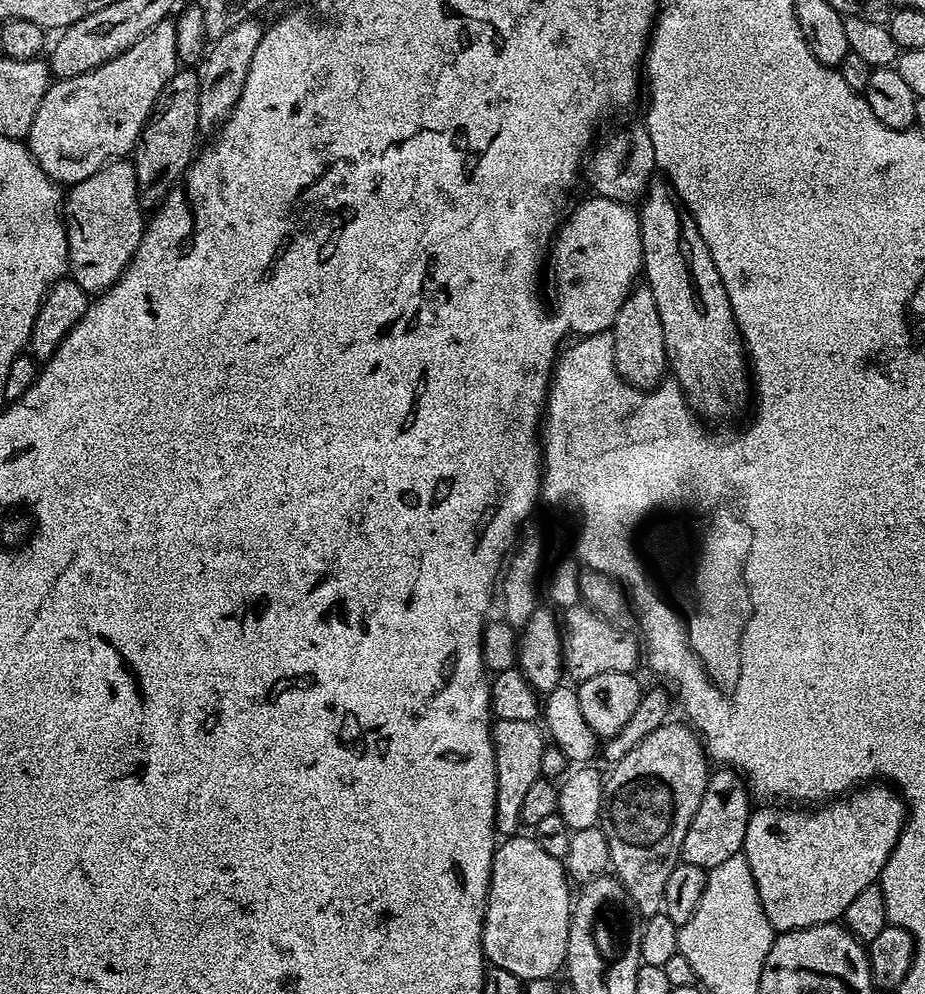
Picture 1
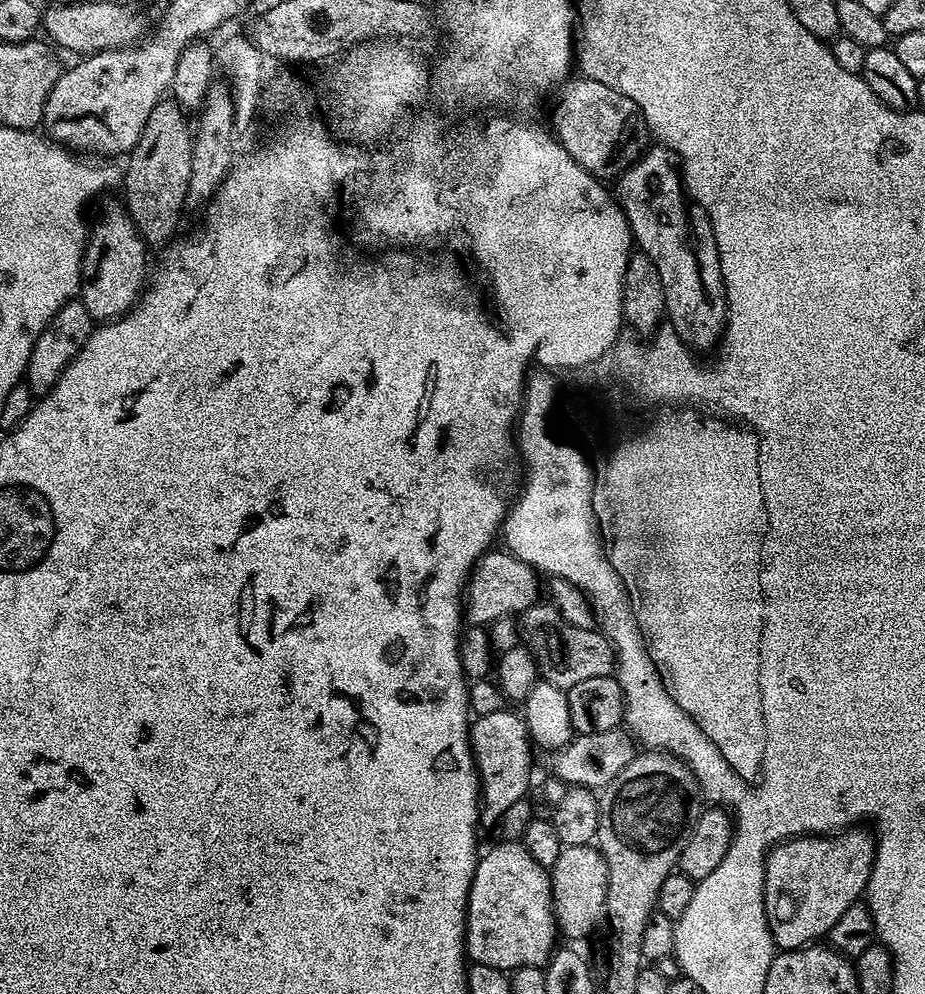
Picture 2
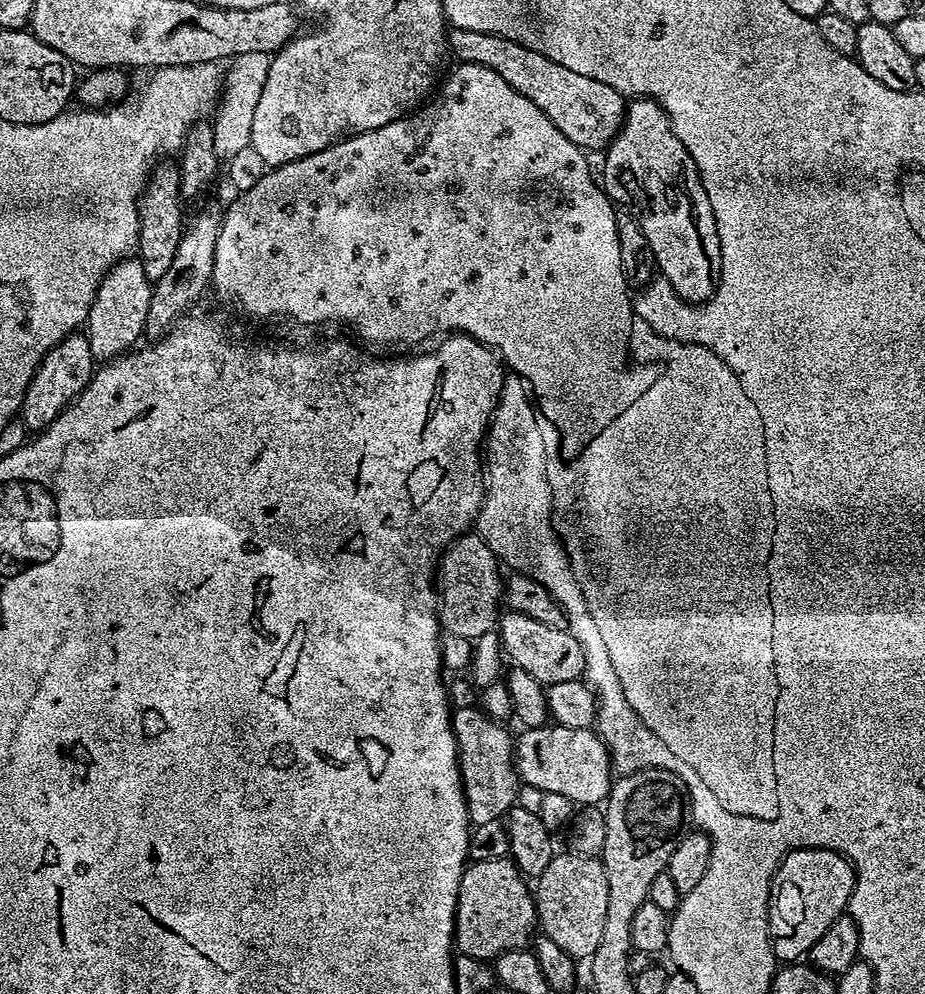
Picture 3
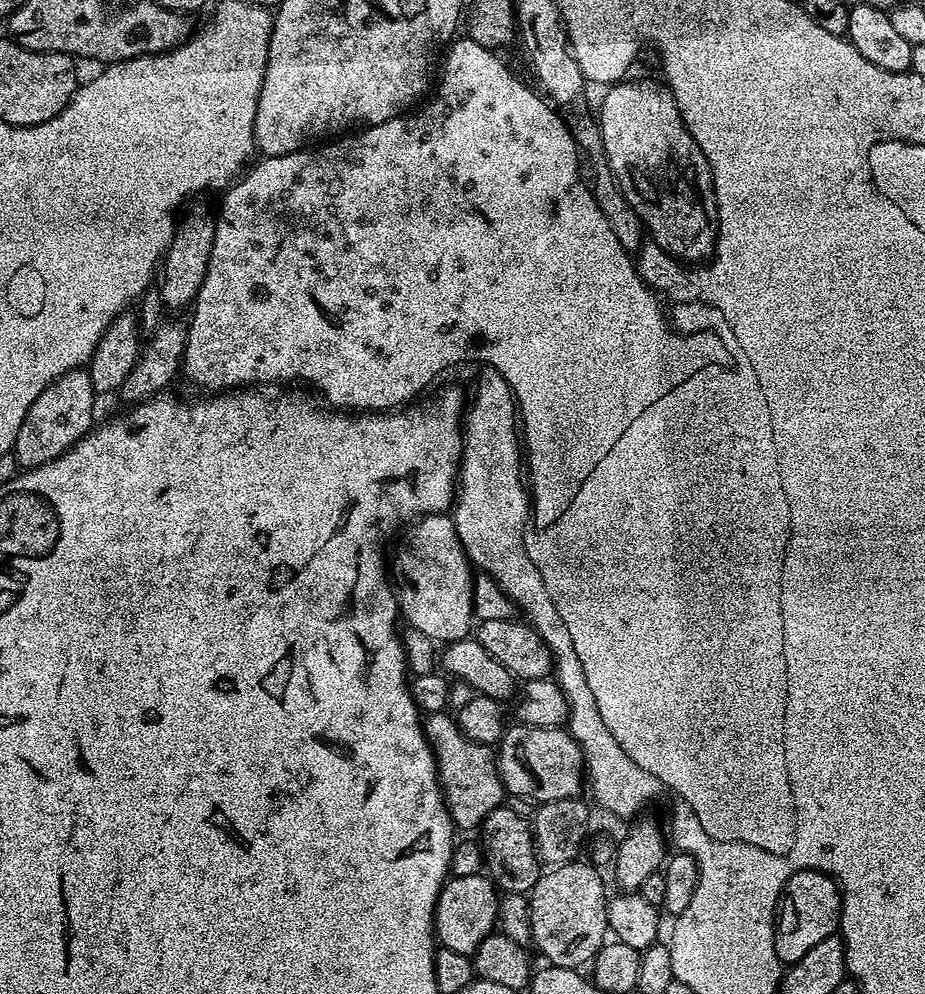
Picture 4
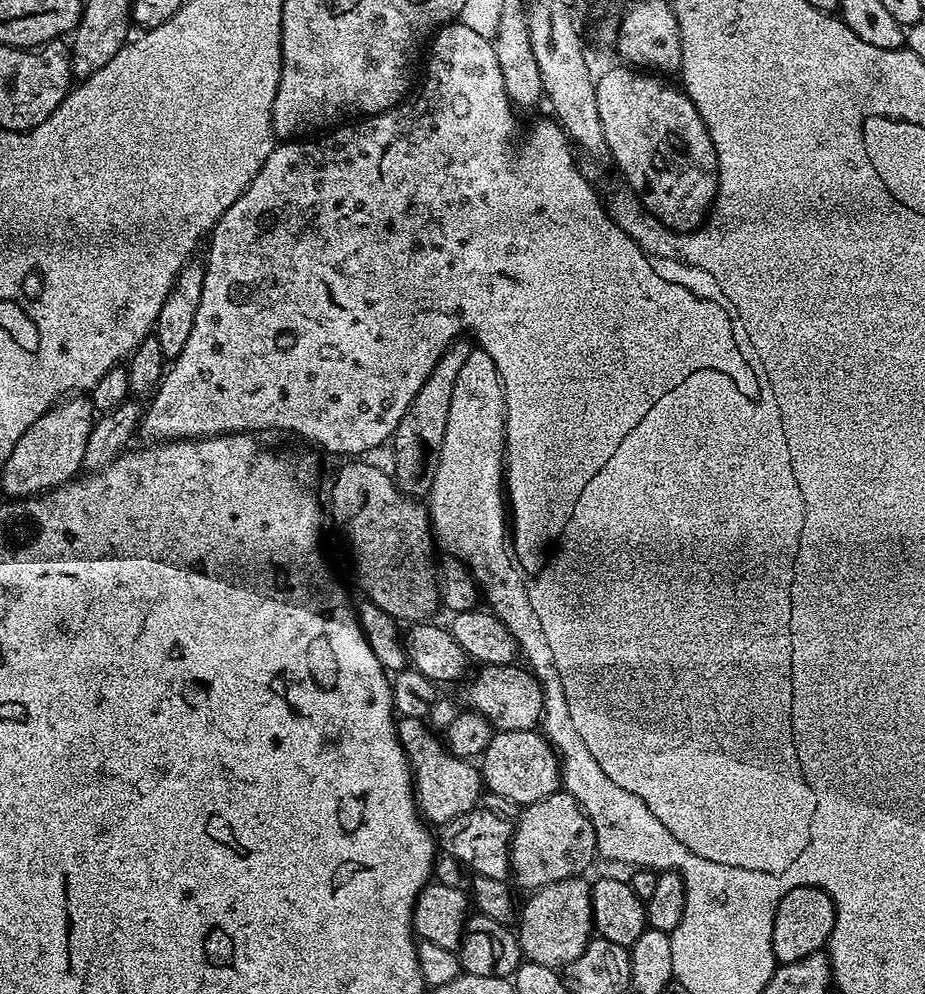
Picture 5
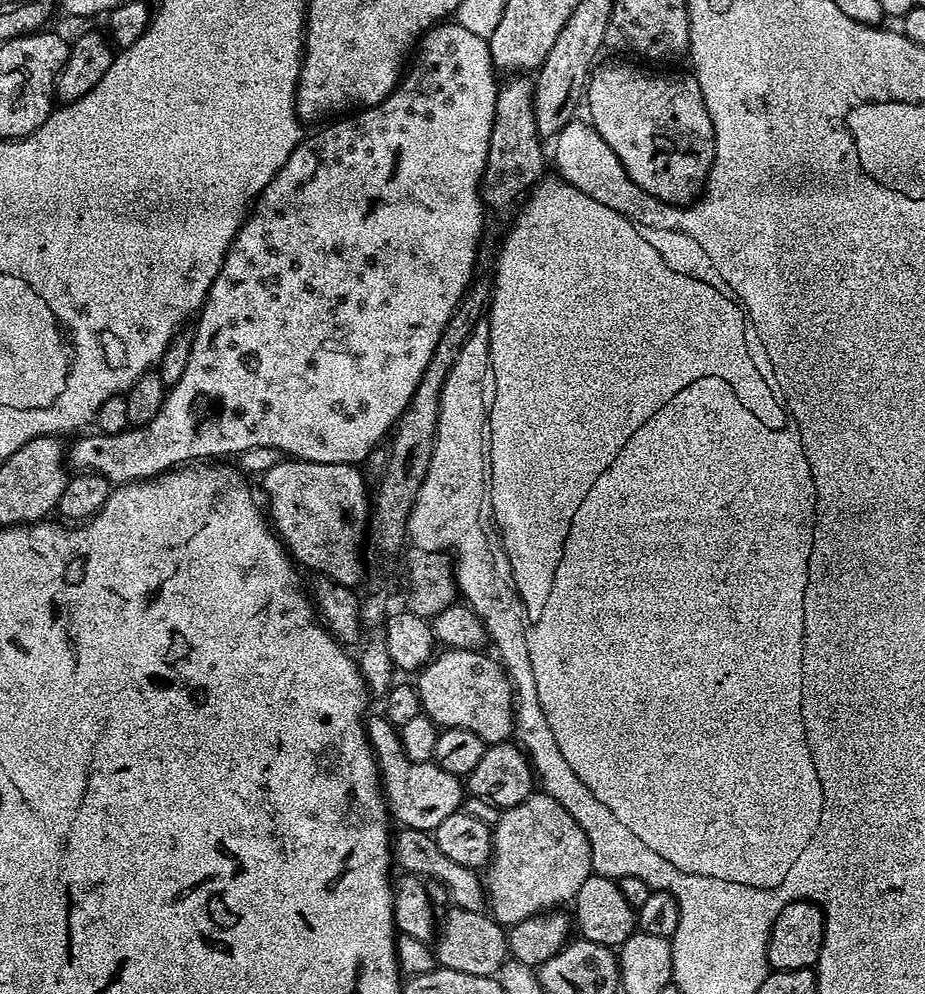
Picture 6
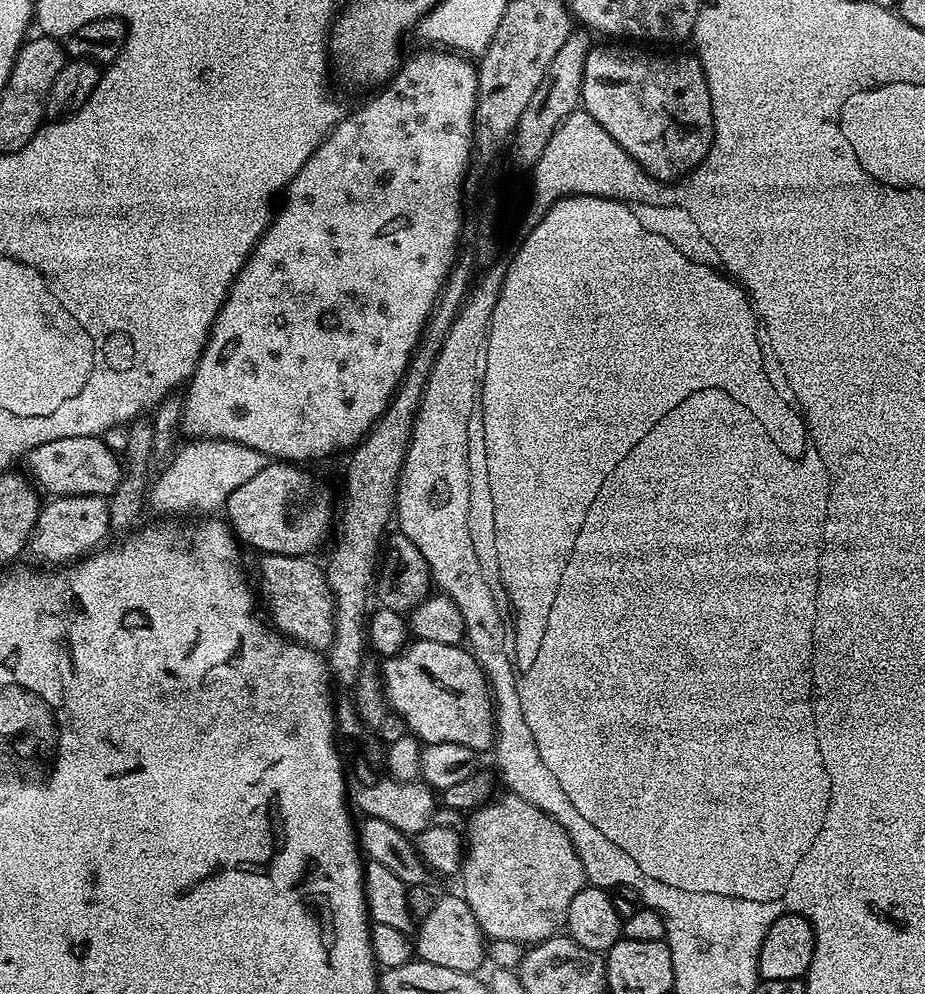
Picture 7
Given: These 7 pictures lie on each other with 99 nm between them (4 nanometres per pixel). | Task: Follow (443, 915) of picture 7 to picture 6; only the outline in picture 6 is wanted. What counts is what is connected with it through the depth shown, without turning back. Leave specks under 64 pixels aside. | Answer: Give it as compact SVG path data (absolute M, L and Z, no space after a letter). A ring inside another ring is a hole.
M452 906L444 913L446 913L444 925L441 928L439 925L438 935L434 940L437 965L450 970L458 970L462 974L495 977L504 961L510 956L505 929L497 924L491 915L484 912L462 910Z

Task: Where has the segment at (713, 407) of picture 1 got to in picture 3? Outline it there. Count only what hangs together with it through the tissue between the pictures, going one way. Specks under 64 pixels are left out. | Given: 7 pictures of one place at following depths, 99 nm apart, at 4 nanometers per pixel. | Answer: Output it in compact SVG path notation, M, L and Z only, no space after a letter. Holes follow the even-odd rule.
M636 98L627 105L624 124L606 155L604 195L636 217L667 284L688 304L705 304L720 283L720 239L714 210L710 210L710 198L706 198L694 158L678 142L659 100Z

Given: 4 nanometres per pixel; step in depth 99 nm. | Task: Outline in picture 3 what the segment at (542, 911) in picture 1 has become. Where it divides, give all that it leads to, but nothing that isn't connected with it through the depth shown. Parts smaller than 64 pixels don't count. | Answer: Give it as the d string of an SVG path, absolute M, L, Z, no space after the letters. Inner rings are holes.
M511 859L471 861L465 867L458 890L455 951L492 962L504 952L525 947L533 939L532 927L535 929L538 924L534 892L528 884Z

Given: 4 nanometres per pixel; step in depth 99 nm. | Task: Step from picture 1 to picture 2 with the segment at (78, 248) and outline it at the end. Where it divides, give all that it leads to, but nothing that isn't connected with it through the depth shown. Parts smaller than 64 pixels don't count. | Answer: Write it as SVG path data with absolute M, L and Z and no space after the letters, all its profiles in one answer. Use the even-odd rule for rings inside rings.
M119 199L118 201L110 201L97 214L96 221L93 224L91 221L90 231L87 233L84 245L84 261L80 271L78 298L86 306L86 310L92 316L93 321L107 322L114 320L118 316L124 316L127 312L131 312L136 307L146 287L146 277L150 272L148 252L150 252L149 245L145 243L135 226L135 222L132 221L131 214L128 213L128 209Z

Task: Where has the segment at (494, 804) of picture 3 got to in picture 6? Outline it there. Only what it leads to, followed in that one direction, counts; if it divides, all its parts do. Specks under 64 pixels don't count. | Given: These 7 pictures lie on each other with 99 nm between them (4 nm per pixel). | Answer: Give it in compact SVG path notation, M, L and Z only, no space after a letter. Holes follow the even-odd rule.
M383 714L371 716L369 715L364 721L364 732L368 735L368 744L376 755L376 767L380 770L380 782L384 790L384 803L388 806L391 819L395 823L397 820L397 825L406 828L422 830L429 834L435 833L436 828L442 826L442 821L450 818L450 814L461 811L463 804L460 803L463 802L464 796L466 797L466 788L461 777L442 770L442 766L438 766L435 762L422 764L414 762L406 754L406 750L400 741L400 733L390 723L388 717Z

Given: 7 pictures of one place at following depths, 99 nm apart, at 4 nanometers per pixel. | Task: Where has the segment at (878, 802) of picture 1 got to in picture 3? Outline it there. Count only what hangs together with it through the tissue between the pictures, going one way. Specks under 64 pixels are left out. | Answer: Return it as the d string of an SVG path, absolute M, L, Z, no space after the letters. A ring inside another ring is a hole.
M796 848L780 862L780 868L772 878L772 897L768 899L768 937L772 939L772 955L780 962L796 962L807 957L808 951L830 930L832 923L845 915L848 899L856 885L856 870L851 860L839 852L825 848Z

